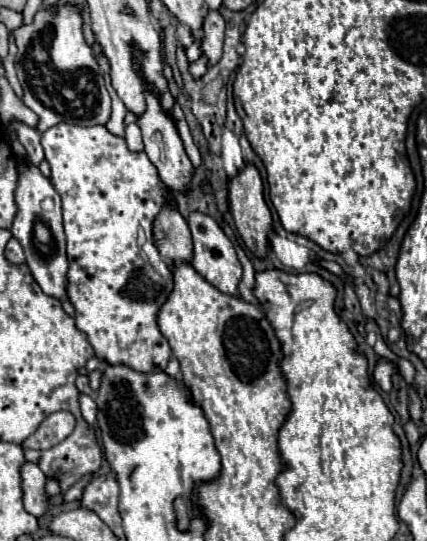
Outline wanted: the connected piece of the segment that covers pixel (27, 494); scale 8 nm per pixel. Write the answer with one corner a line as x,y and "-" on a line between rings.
24,463
20,469
20,485
24,489
24,509
34,517
40,517
48,509
48,495
44,493
46,475
34,463

